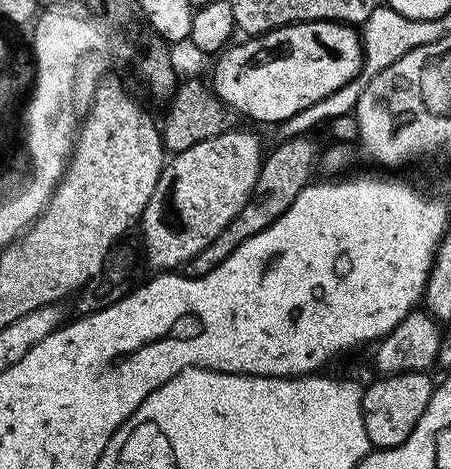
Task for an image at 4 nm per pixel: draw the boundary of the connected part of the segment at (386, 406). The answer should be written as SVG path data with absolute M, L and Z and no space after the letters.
M398 373L377 379L374 385L365 385L361 394L361 410L363 411L363 427L367 427L367 439L374 450L394 449L399 447L415 431L419 419L423 419L423 411L427 411L427 403L433 398L434 382L428 381L425 373Z

